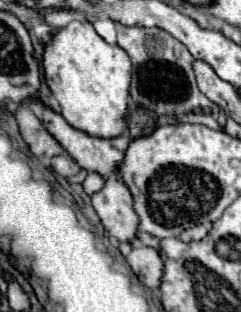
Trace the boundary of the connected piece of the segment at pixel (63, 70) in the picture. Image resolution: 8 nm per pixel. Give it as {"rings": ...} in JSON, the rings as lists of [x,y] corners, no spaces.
{"rings":[[[71,21],[67,27],[59,29],[49,37],[49,41],[43,47],[43,71],[53,97],[61,105],[61,115],[71,127],[87,131],[87,135],[103,137],[123,133],[123,119],[119,119],[119,115],[127,111],[129,103],[131,59],[127,59],[127,53],[119,45],[109,45],[105,39],[101,39],[89,21]]]}

